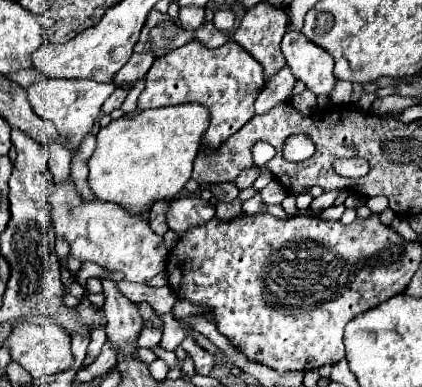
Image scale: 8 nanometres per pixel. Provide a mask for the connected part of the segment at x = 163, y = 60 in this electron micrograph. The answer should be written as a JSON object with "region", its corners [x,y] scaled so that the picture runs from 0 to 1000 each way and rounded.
{"region":[[[457,103],[367,152],[363,173],[348,189],[348,220],[329,245],[329,282],[424,266],[481,266],[500,287],[500,318],[481,359],[500,380],[519,380],[604,297],[600,266],[623,225],[623,173],[595,152],[595,142],[555,103],[540,106],[519,127],[491,127]]]}

